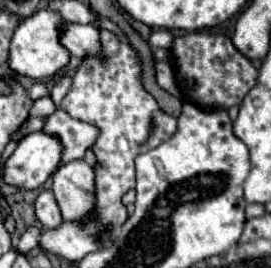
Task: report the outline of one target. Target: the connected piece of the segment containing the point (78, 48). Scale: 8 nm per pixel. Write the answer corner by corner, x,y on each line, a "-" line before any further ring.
65,22
61,24
59,40
71,52
71,56
87,58
91,54
99,54
99,34
95,26

